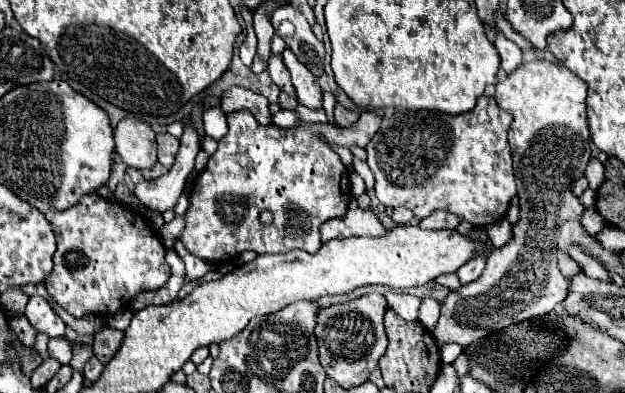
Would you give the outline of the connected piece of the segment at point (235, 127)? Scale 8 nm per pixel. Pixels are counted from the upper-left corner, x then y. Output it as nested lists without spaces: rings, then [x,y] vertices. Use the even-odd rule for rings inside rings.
[[[235,111],[227,115],[227,123],[227,135],[217,141],[217,151],[211,155],[205,171],[201,171],[201,175],[197,177],[195,191],[191,191],[191,207],[185,213],[185,229],[179,235],[183,245],[195,257],[211,263],[237,259],[243,251],[287,253],[291,249],[303,249],[309,253],[317,253],[323,245],[319,239],[319,225],[327,219],[341,217],[347,211],[351,199],[349,171],[341,163],[339,155],[329,147],[329,143],[337,143],[343,147],[365,147],[379,129],[381,117],[371,111],[363,111],[357,123],[347,129],[333,127],[331,123],[281,129],[277,125],[259,125],[249,111]],[[261,211],[273,213],[271,225],[261,223]]]

